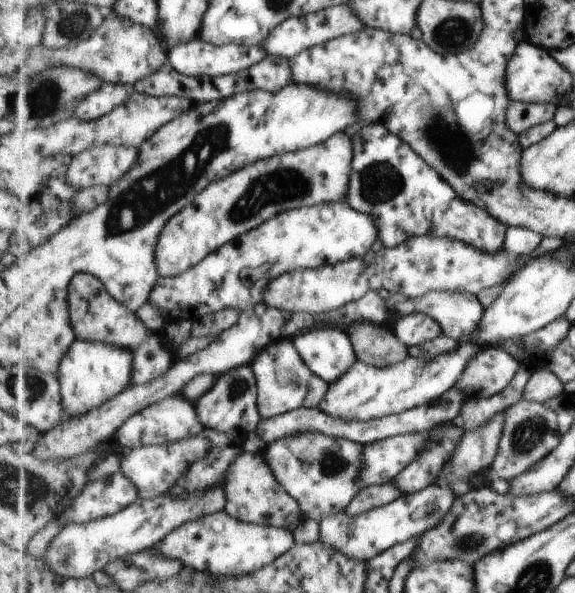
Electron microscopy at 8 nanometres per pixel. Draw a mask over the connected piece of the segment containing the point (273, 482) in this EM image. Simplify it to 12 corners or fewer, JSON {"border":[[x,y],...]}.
{"border":[[261,453],[228,469],[225,511],[294,532],[305,520]]}

